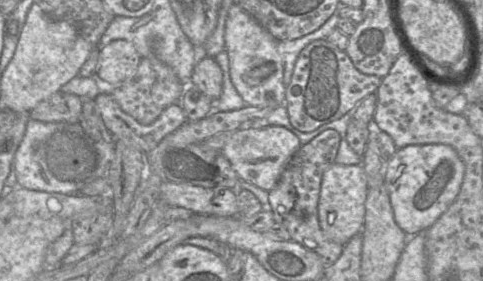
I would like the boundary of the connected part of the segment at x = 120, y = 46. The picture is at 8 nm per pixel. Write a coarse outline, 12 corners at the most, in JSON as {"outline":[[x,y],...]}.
{"outline":[[126,40],[100,47],[96,76],[103,85],[133,77],[142,57]]}

